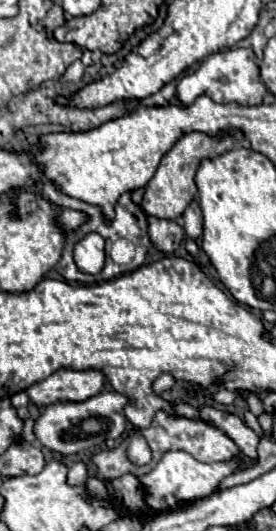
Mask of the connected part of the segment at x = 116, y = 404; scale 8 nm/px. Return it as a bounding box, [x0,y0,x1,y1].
[34,391,128,455]

